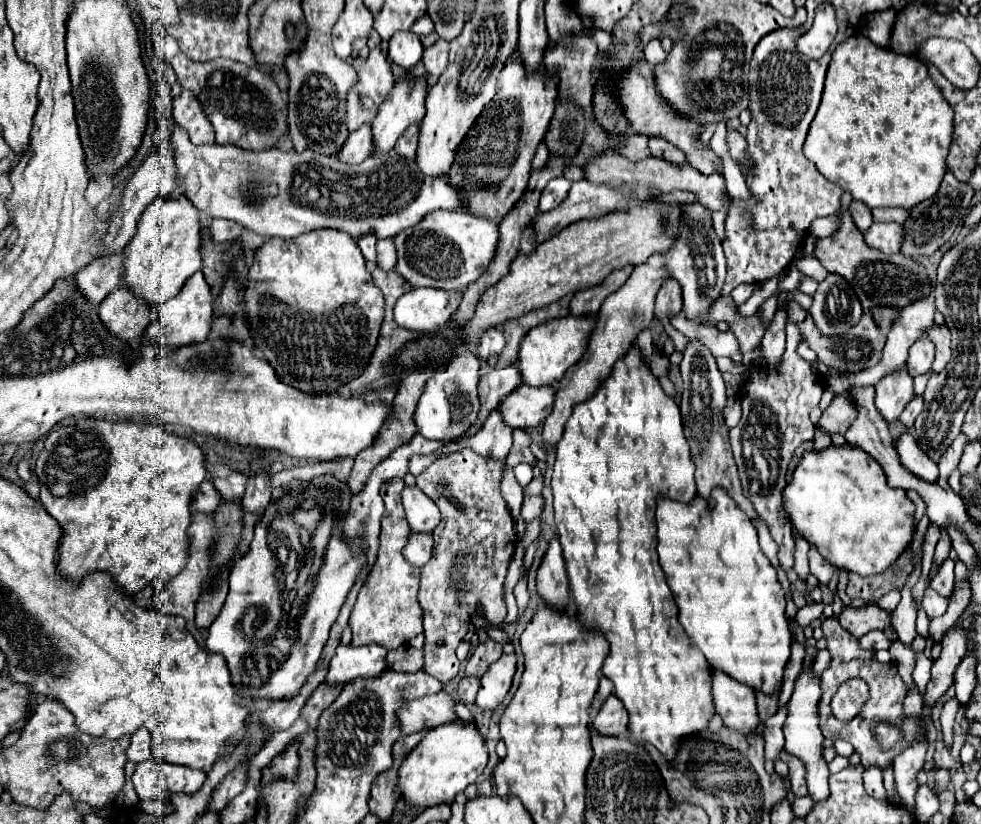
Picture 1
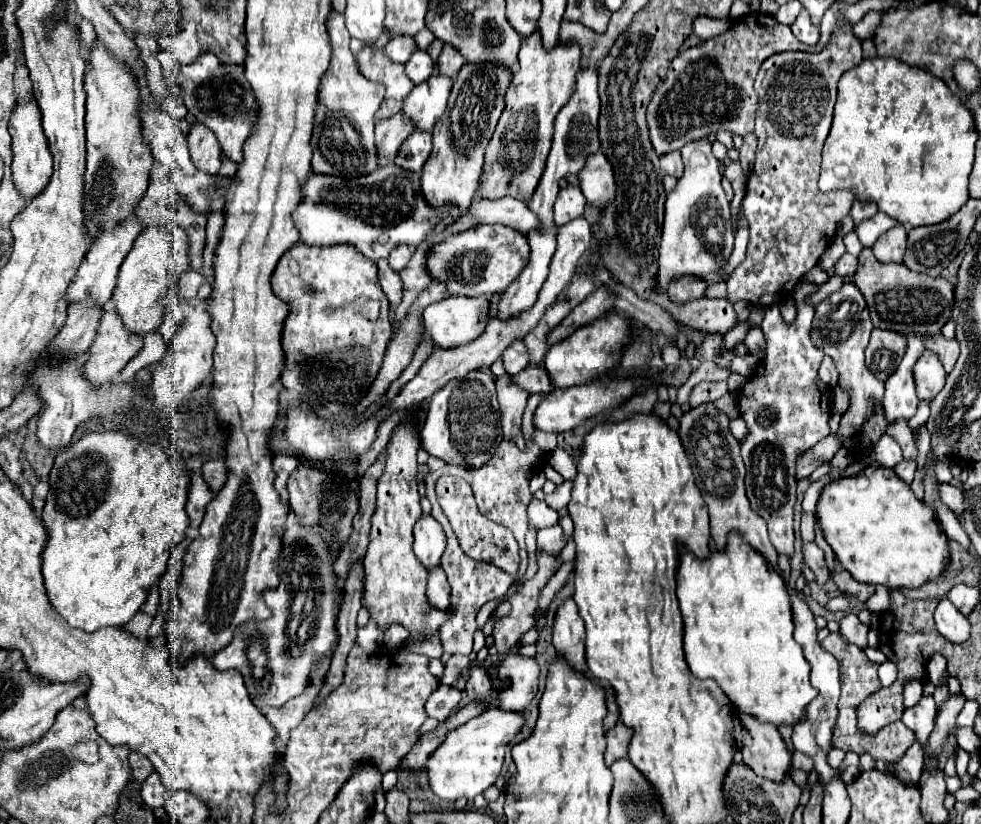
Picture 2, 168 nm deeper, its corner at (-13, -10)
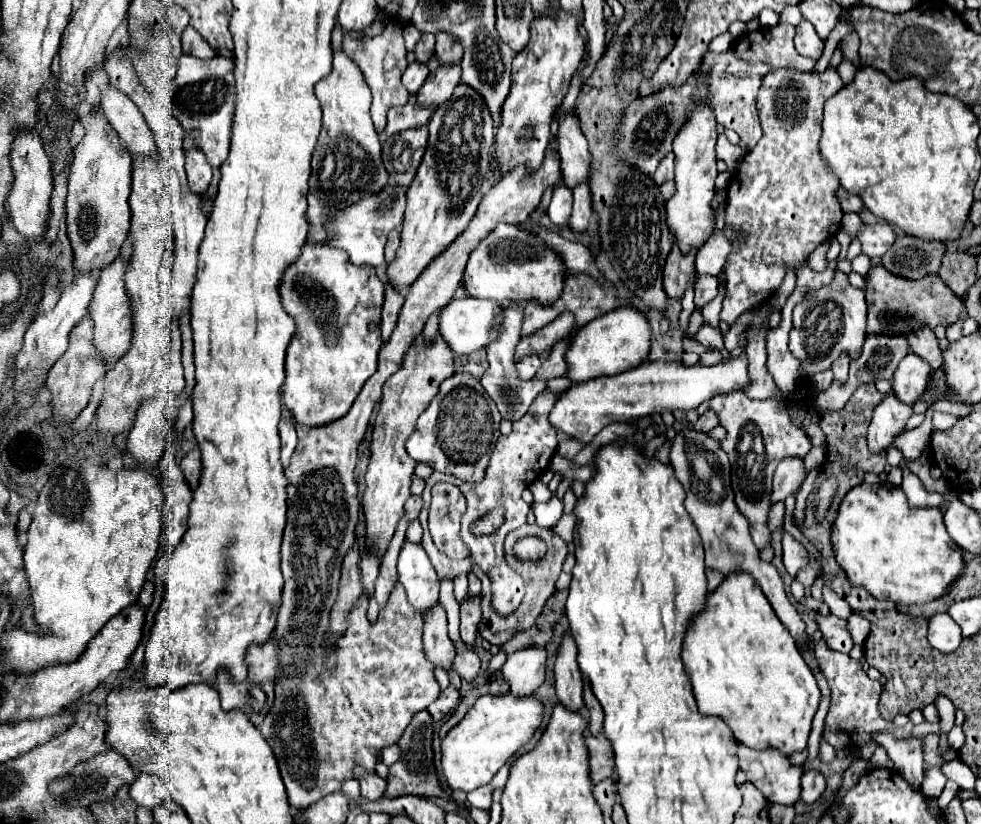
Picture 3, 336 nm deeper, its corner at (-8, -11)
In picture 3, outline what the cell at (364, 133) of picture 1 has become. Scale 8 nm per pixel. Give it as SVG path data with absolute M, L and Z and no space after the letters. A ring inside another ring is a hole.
M409 100L403 106L395 106L387 114L387 128L385 134L393 136L395 132L403 132L409 128L417 128L429 122L429 116L433 116L437 106L421 106L415 100Z

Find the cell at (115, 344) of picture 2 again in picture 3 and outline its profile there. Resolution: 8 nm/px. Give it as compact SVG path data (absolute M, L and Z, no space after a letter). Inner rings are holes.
M89 318L81 320L77 328L69 334L69 348L67 352L53 364L53 368L47 374L45 388L51 392L51 406L53 406L53 424L69 424L77 418L77 414L87 406L87 400L91 396L91 390L97 380L105 376L109 370L107 364L97 356L97 350L93 346L93 322Z

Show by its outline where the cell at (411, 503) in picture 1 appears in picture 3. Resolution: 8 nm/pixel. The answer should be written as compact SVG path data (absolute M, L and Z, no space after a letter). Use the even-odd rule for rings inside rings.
M405 542L397 562L397 576L407 592L409 604L419 614L429 612L439 598L439 578L421 544Z

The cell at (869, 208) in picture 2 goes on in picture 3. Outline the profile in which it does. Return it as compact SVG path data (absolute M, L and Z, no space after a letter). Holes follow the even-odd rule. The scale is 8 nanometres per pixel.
M841 186L837 188L837 200L839 200L839 204L841 204L843 212L859 212L859 210L863 208L861 198L859 198L859 196L855 196L855 194L845 192Z

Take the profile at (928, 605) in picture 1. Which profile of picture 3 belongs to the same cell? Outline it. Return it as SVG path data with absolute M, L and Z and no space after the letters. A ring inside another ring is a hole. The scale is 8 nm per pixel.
M935 614L929 620L929 642L939 652L955 652L963 640L961 628L953 624L949 614Z

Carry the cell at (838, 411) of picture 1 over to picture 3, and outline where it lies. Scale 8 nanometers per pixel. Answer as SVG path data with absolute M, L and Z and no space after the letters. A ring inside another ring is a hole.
M801 458L783 460L777 466L777 472L773 476L773 496L771 496L771 500L773 502L785 500L789 494L793 494L799 488L803 478L805 478L805 470L803 470Z

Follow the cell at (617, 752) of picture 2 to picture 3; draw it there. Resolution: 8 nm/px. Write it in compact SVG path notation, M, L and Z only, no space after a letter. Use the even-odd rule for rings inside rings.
M589 734L585 738L585 746L589 750L589 772L593 784L599 784L607 776L613 776L615 764L613 764L613 752L609 740L603 734L599 736Z

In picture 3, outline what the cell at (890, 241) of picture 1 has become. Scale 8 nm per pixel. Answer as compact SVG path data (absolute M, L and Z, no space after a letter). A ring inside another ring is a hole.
M887 222L863 224L857 232L857 238L863 244L863 254L867 254L871 260L877 260L895 242L895 230Z

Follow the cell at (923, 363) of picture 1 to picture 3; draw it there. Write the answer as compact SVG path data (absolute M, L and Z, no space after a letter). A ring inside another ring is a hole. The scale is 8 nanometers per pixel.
M907 354L893 374L891 390L901 402L913 406L925 392L929 374L931 374L931 368L929 364L925 364L925 360L917 360L915 354Z

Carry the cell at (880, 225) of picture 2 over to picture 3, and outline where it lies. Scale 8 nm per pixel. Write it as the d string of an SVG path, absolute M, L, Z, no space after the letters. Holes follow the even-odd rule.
M843 214L843 224L841 226L845 228L847 234L857 236L857 228L861 228L863 222L861 222L861 218L857 214Z

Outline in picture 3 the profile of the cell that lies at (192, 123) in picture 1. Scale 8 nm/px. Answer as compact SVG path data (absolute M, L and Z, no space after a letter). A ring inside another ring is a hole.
M187 150L185 152L185 170L187 170L187 180L189 188L193 194L201 196L211 182L211 166L207 164L203 152L199 150Z

